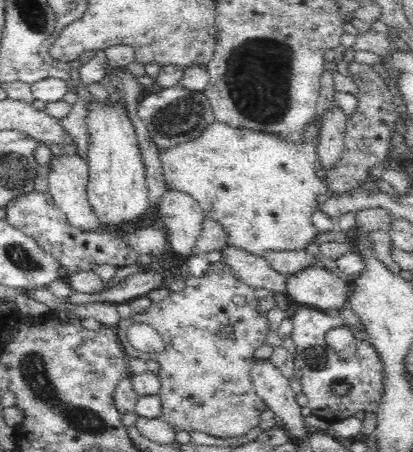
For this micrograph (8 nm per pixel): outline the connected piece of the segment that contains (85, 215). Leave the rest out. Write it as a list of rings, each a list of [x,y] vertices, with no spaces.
[[[76,153],[65,156],[52,156],[47,180],[50,195],[54,198],[56,206],[66,214],[70,226],[76,226],[78,230],[88,230],[88,232],[96,231],[101,227],[98,216],[94,213],[87,196],[88,164],[81,155]]]

